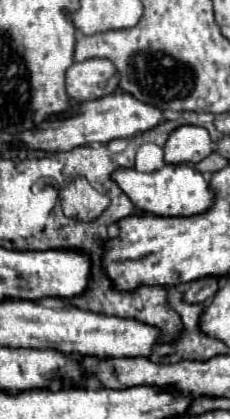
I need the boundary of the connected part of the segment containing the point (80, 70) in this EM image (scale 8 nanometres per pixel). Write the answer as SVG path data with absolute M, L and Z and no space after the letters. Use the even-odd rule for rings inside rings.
M92 58L66 70L66 94L76 102L88 102L112 94L118 88L118 72L108 60Z

